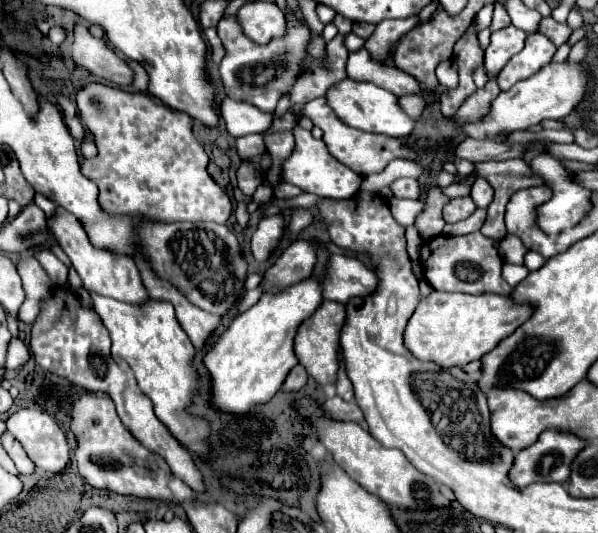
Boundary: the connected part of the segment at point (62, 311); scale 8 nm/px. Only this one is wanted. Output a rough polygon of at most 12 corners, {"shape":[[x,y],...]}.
{"shape":[[72,289],[32,327],[36,363],[104,391],[124,427],[196,493],[192,455],[154,415],[108,329]]}

